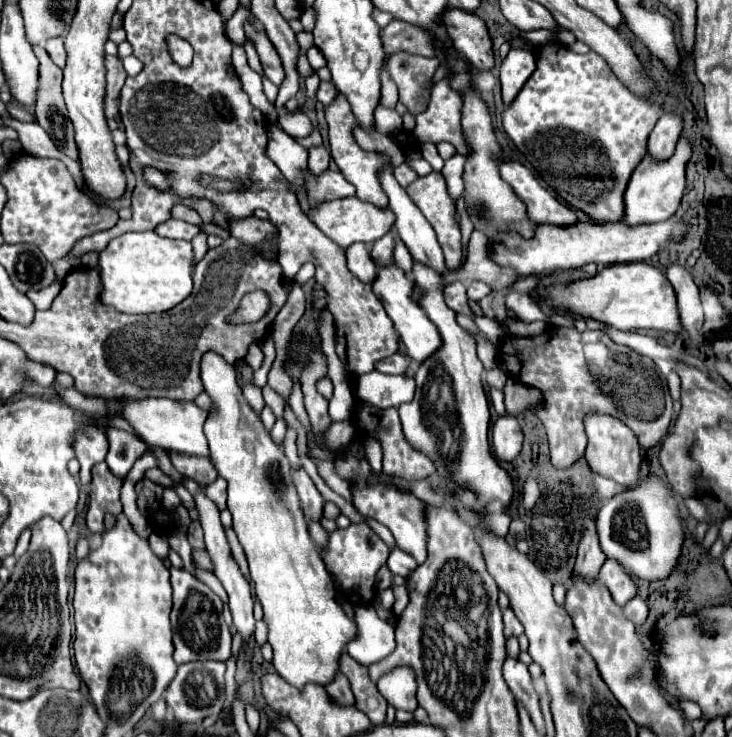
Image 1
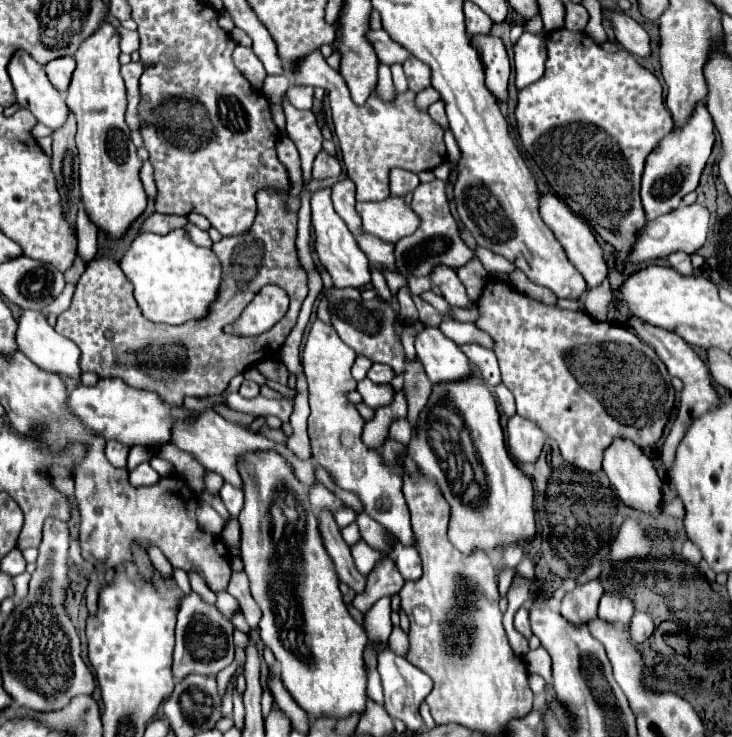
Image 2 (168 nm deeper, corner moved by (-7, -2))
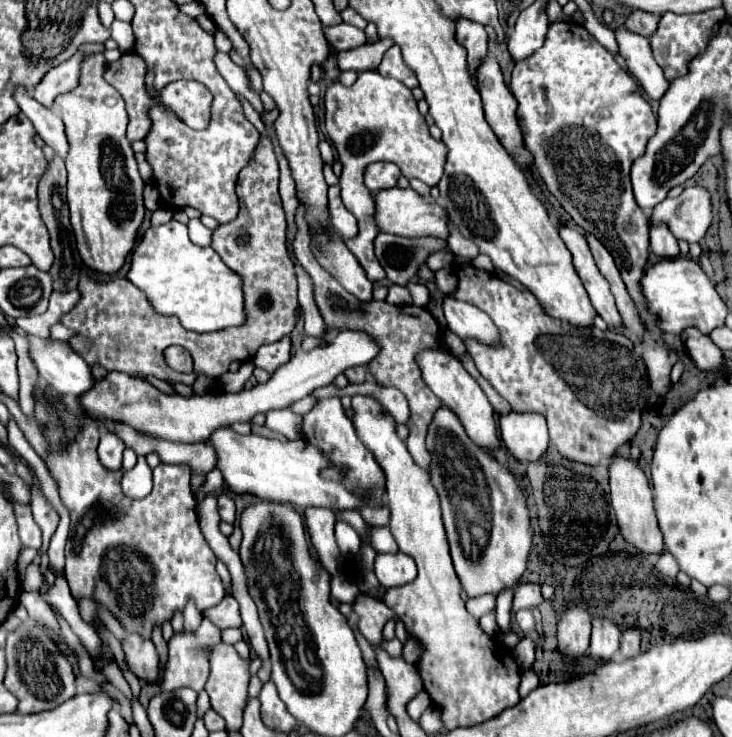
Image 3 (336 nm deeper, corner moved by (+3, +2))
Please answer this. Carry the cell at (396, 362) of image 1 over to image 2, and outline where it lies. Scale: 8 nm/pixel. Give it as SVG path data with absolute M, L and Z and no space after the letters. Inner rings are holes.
M374 363L374 365L370 367L370 371L368 371L368 379L374 381L374 383L378 383L378 385L386 385L386 383L390 383L390 381L394 379L394 371L392 371L392 367L388 367L388 365Z

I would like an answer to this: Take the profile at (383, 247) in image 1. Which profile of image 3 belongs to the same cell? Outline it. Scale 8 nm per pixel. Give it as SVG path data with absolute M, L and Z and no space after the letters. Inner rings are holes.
M340 185L328 187L328 217L330 217L330 225L342 239L352 239L358 235L358 221L344 207L340 199Z

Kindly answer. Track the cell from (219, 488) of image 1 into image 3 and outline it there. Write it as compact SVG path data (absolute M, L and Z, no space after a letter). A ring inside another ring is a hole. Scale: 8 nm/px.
M226 493L218 495L218 511L220 511L222 521L226 521L226 523L236 521L236 505L234 505L234 499L230 495L226 495Z

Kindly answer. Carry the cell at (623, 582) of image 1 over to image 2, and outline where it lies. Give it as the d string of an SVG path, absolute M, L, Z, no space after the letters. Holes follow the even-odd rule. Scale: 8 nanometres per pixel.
M604 593L598 607L598 617L606 623L620 623L622 627L628 627L628 621L634 615L634 605L628 597L618 593Z

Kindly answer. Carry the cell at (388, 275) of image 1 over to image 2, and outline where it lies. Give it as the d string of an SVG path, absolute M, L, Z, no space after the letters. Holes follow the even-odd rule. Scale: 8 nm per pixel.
M424 327L416 337L416 353L432 383L462 381L474 373L460 347L436 327Z

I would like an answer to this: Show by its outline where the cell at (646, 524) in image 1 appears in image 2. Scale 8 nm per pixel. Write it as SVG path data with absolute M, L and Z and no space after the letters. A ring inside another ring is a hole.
M626 519L616 541L612 541L610 561L618 563L618 561L634 559L634 557L646 557L650 549L652 549L652 543L650 539L646 539L644 529L634 519Z

